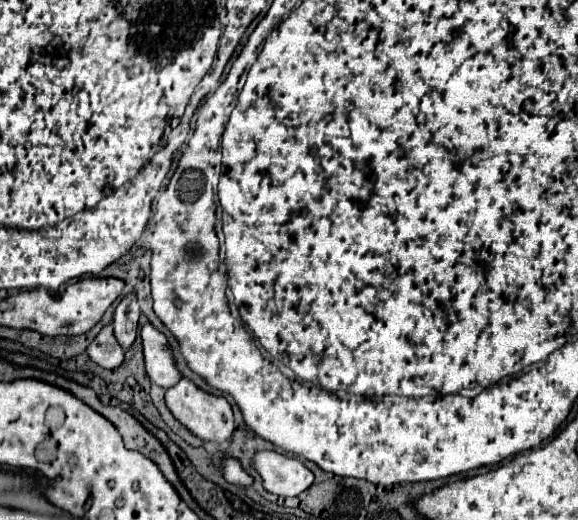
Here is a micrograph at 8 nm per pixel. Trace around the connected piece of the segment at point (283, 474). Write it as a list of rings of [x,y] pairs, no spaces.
[[[274,450],[256,452],[252,466],[262,478],[264,490],[276,496],[298,496],[314,482],[314,474],[298,458]]]

